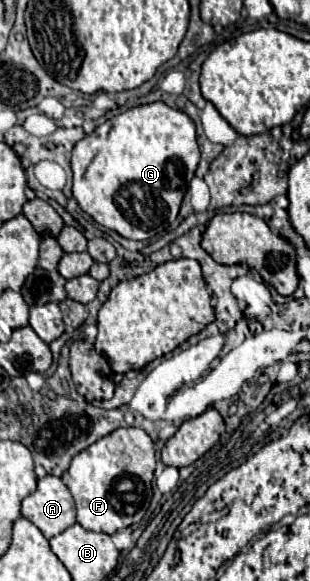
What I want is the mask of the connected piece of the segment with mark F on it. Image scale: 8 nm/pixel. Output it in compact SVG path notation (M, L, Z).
M121 427L77 453L67 471L67 487L75 499L77 523L89 531L117 533L143 519L149 509L155 471L155 447L139 427Z

